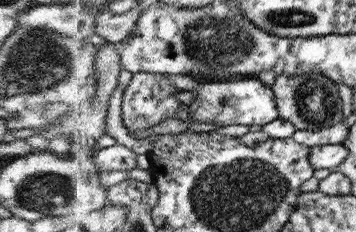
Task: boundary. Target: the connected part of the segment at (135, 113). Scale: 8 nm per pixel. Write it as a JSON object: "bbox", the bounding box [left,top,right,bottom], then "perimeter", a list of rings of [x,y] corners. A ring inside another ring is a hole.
{"bbox":[122,72,183,133],"perimeter":[[[148,72],[133,74],[133,79],[123,96],[122,116],[125,127],[131,133],[141,133],[164,123],[170,117],[176,118],[183,102],[180,93],[181,89],[178,89],[172,83],[172,79],[168,79],[165,74]]]}

